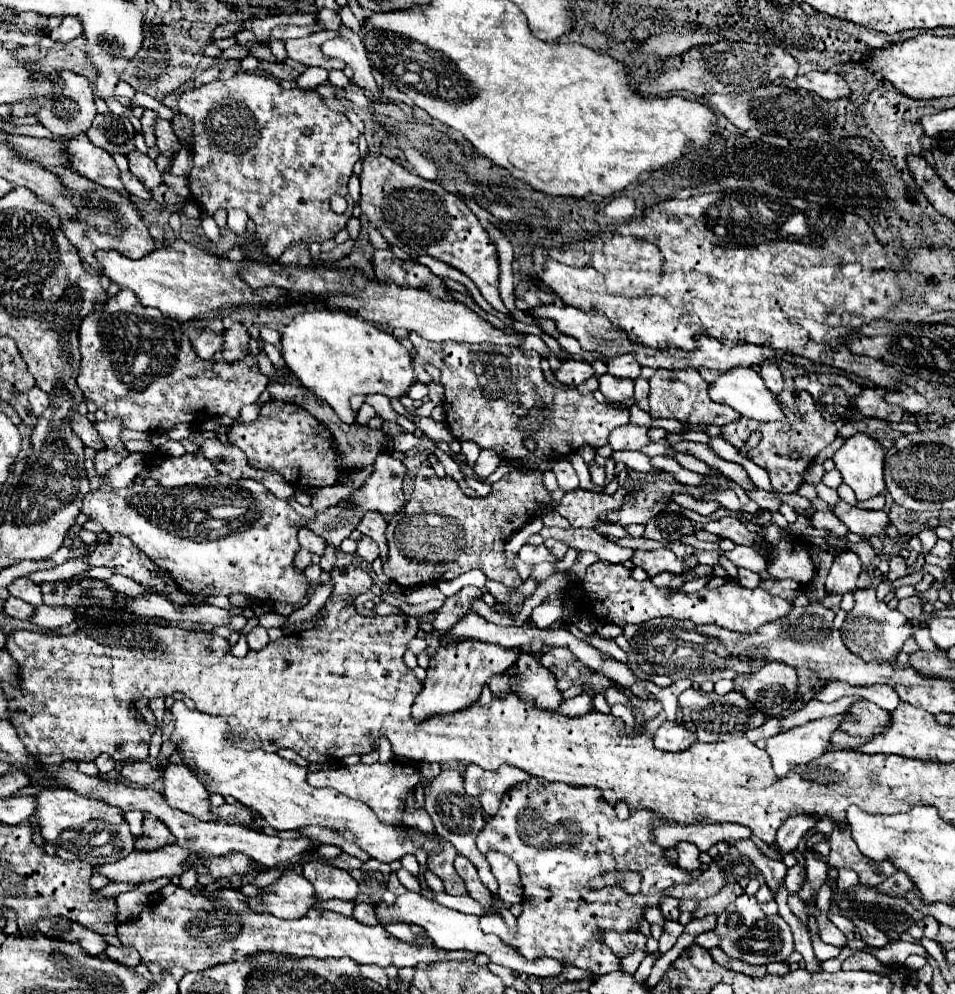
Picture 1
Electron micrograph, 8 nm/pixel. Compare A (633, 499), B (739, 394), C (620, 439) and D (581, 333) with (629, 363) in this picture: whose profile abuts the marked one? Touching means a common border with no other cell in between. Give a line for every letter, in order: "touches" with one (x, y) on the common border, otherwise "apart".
A: apart
B: apart
C: apart
D: touches (622, 354)

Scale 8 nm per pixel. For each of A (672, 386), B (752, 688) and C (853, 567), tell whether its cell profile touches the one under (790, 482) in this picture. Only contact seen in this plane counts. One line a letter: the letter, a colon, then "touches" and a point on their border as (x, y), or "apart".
A: touches (732, 421)
B: apart
C: apart

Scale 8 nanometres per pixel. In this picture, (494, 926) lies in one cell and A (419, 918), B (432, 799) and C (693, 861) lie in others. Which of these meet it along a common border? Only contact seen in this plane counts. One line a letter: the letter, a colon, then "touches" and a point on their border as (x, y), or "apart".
A: touches (515, 947)
B: touches (475, 841)
C: touches (683, 868)

